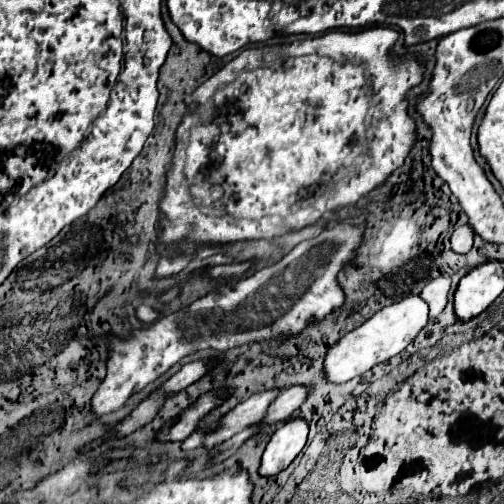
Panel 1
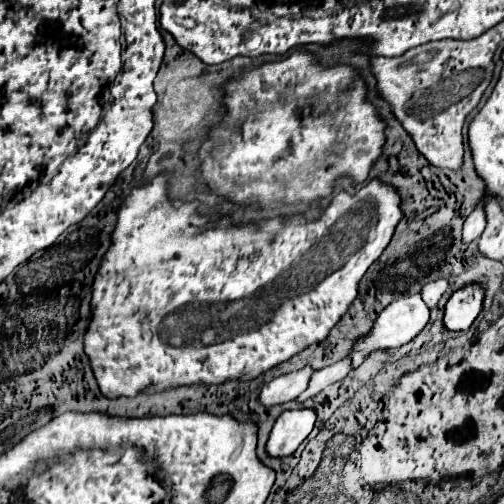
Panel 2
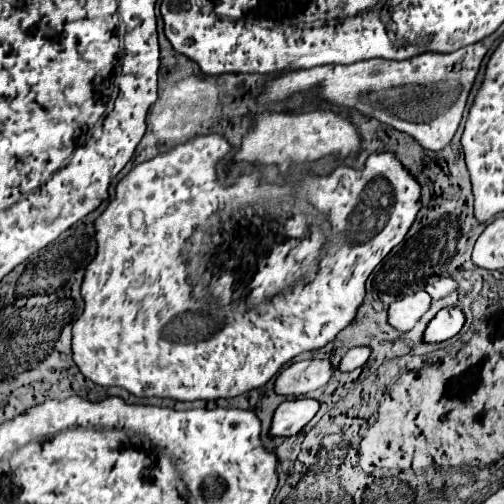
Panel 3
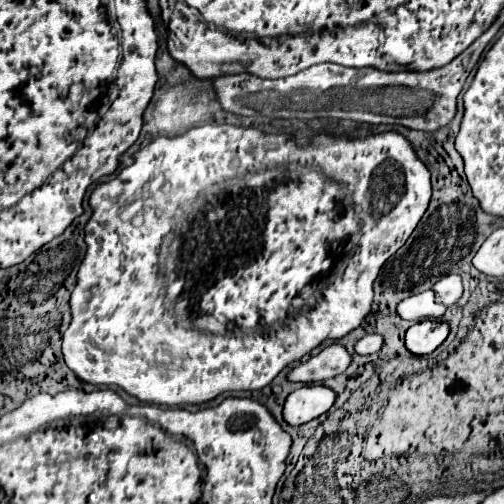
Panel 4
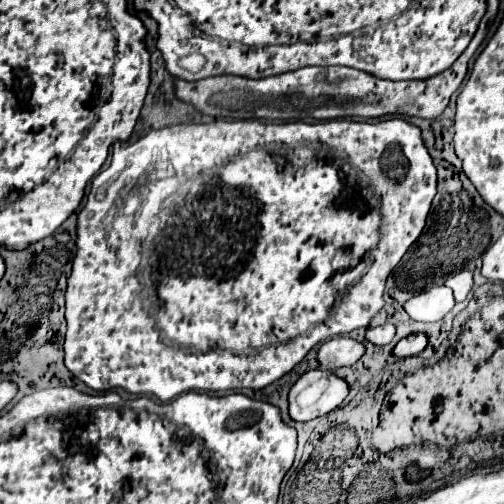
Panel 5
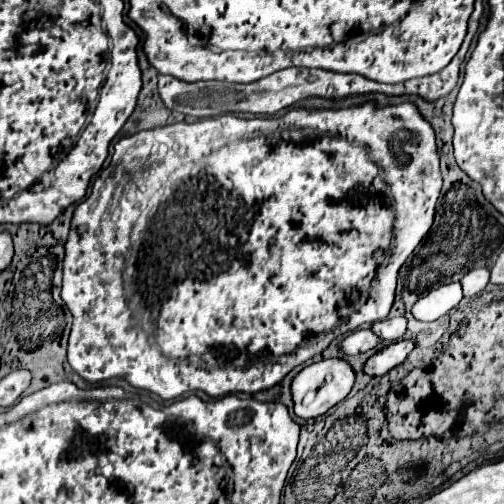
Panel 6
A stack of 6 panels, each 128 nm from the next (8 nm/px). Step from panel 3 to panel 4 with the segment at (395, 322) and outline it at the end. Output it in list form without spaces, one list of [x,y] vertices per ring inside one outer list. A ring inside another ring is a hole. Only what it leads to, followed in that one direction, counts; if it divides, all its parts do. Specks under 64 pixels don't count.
[[[432,290],[414,294],[396,306],[396,314],[402,320],[426,320],[426,318],[438,320],[438,318],[442,318],[444,310],[446,310],[446,306],[436,302],[436,296]]]

